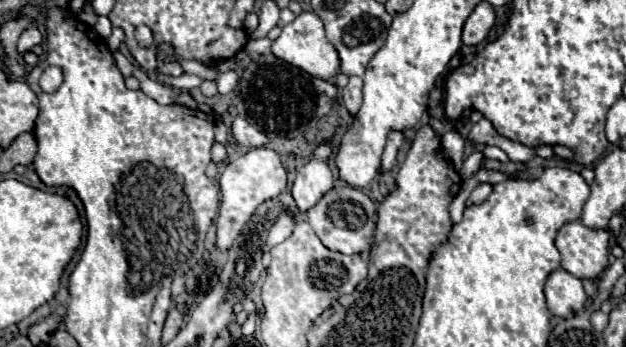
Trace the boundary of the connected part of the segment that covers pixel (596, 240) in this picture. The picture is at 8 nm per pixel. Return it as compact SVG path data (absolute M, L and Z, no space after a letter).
M581 220L565 224L555 238L561 252L561 266L577 278L597 278L607 266L609 234L599 234L581 224Z

